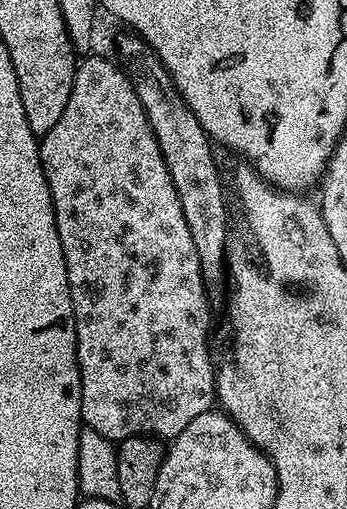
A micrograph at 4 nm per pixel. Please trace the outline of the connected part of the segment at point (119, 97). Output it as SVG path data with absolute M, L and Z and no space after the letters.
M89 54L77 62L70 101L66 101L66 109L62 109L62 117L58 117L54 129L50 129L39 140L40 160L44 176L50 185L58 237L62 241L62 253L66 257L70 301L74 305L76 360L82 385L80 418L83 426L94 429L102 433L102 437L113 441L129 439L132 435L150 435L161 441L171 441L178 433L182 433L182 429L186 429L186 425L190 425L190 421L194 421L194 417L213 410L216 403L217 364L214 359L212 363L212 351L208 348L208 297L204 293L206 284L200 272L198 249L194 249L194 237L190 237L190 225L186 225L186 217L182 215L182 201L178 201L174 181L170 179L170 169L166 169L162 149L158 149L154 129L150 129L150 121L142 109L142 101L138 101L138 93L131 78L127 70L120 68L119 71L110 60L96 54Z

